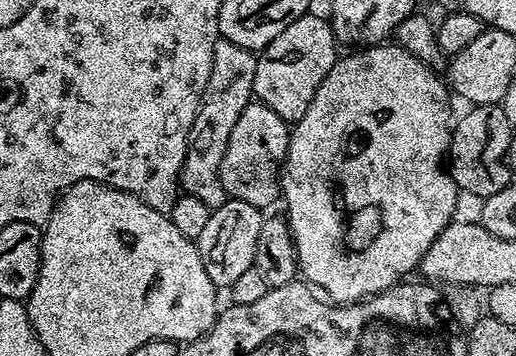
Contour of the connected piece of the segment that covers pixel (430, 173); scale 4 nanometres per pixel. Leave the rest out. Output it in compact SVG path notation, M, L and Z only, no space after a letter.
M378 44L354 49L353 54L338 57L337 63L327 72L323 84L319 84L319 92L315 92L315 100L311 100L311 108L299 120L289 135L289 147L285 157L285 165L281 171L281 198L285 202L284 217L289 219L289 227L297 249L297 265L299 274L308 285L316 288L330 303L344 304L360 302L363 298L371 298L374 294L398 285L406 276L418 269L435 236L443 232L453 221L455 200L458 189L443 165L447 158L451 137L451 118L449 122L449 98L451 91L438 71L431 69L423 60L415 60L411 52L396 44Z

